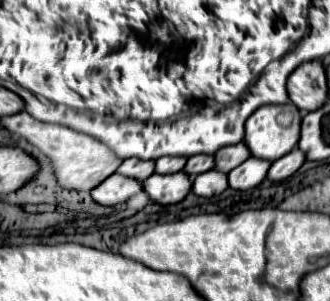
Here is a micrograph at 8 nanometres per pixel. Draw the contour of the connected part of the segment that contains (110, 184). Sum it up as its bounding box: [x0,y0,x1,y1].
[91,174,143,206]

